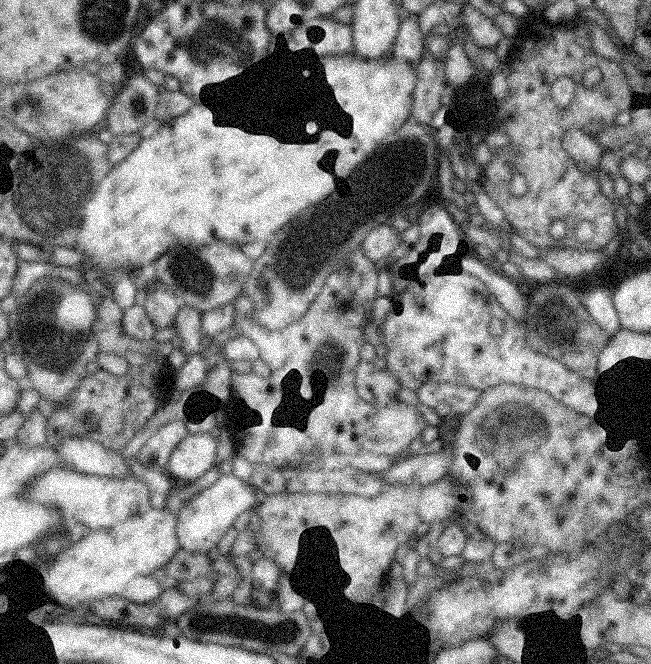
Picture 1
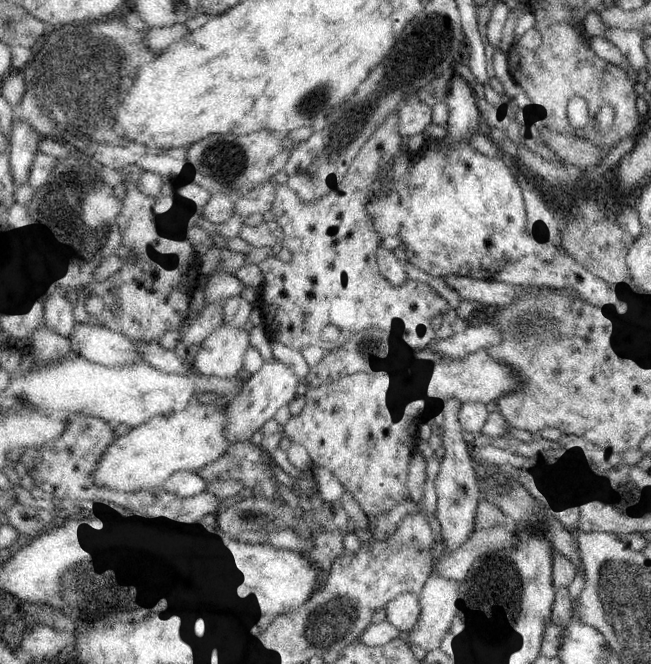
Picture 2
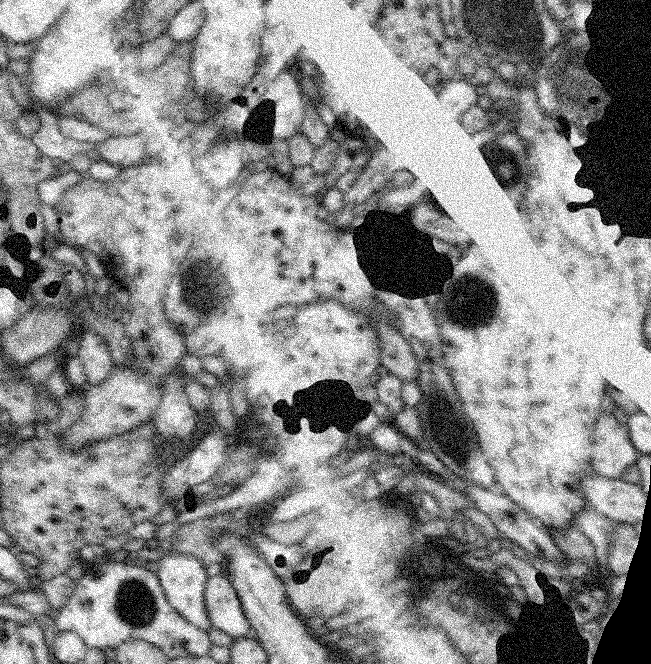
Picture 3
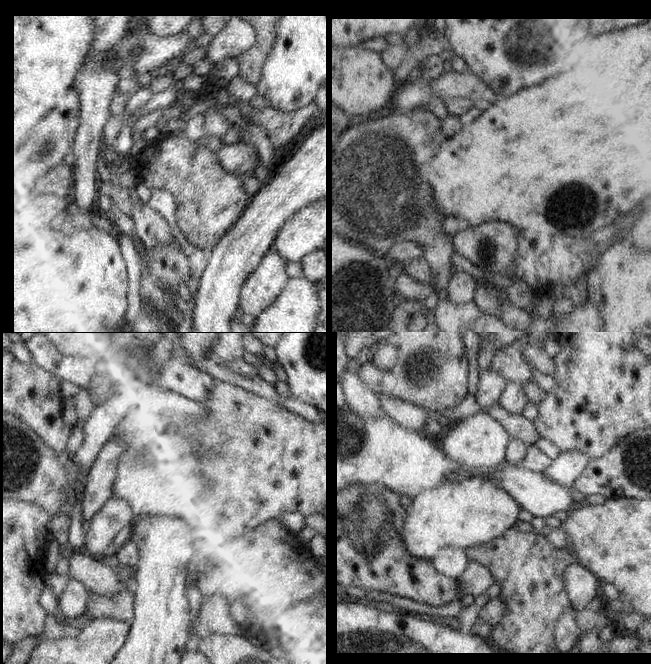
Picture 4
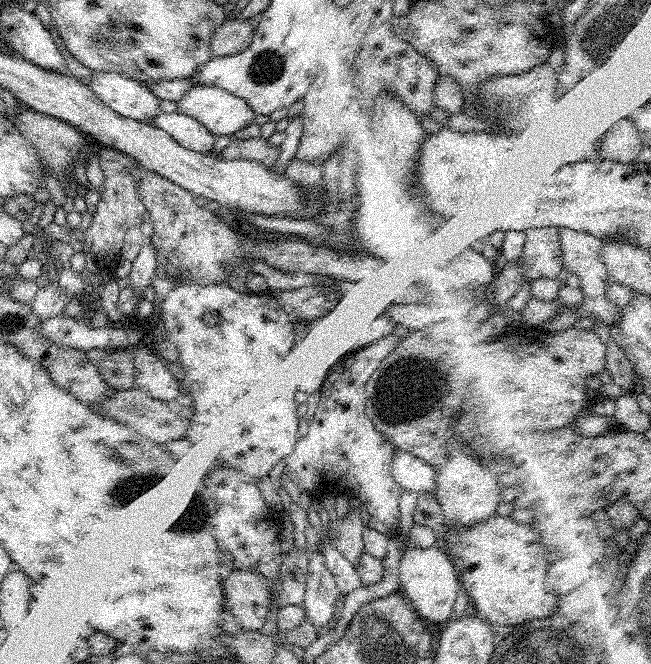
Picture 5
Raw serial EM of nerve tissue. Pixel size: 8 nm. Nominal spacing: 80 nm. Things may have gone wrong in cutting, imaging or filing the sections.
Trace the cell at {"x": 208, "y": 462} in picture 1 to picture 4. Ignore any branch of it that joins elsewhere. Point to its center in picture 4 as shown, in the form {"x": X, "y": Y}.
{"x": 482, "y": 442}

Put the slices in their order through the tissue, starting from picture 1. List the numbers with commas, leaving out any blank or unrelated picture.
1, 2, 3, 4, 5

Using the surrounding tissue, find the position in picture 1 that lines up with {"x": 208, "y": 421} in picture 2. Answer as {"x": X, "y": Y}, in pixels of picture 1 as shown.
{"x": 169, "y": 521}

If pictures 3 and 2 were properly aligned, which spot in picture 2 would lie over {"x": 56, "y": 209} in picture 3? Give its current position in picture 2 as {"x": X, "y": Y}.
{"x": 396, "y": 516}

